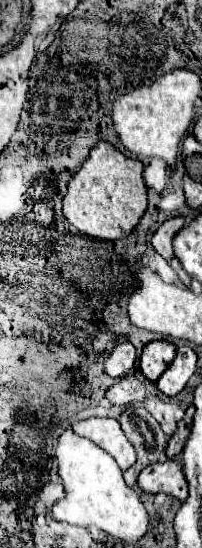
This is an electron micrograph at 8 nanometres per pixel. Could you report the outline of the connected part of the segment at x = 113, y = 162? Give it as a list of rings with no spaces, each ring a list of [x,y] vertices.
[[[98,143],[90,159],[80,167],[68,185],[64,197],[64,217],[84,235],[104,241],[128,237],[146,211],[146,187],[142,179],[142,163],[124,157],[110,143]]]

